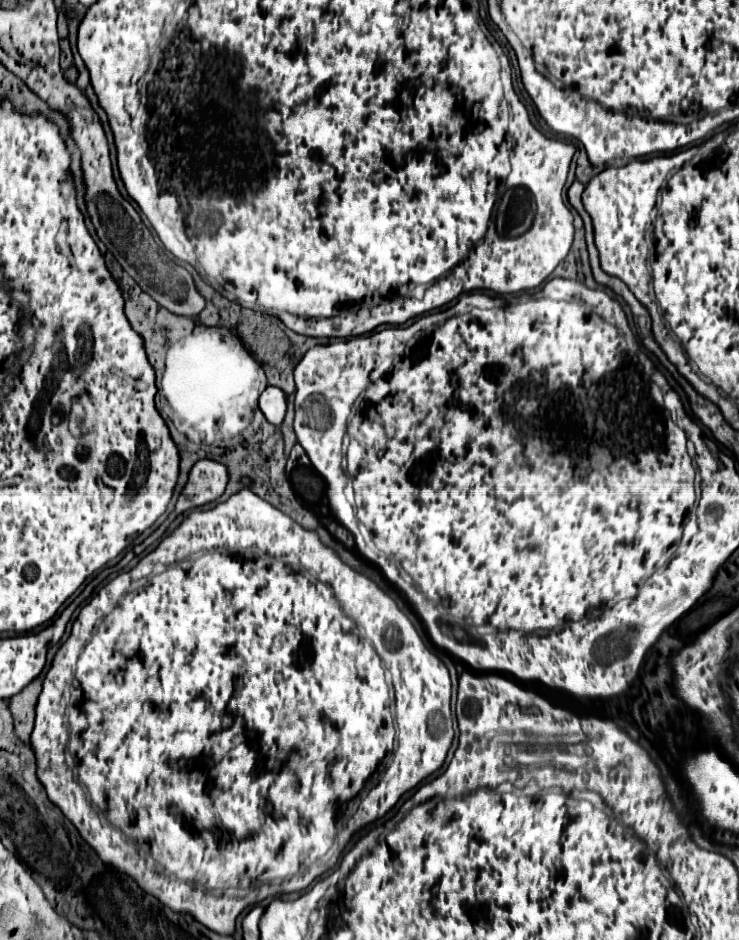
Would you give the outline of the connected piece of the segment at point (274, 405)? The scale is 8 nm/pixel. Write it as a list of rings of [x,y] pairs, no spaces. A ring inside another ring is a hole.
[[[268,386],[260,394],[260,410],[270,424],[280,426],[286,414],[286,394],[276,386]]]

